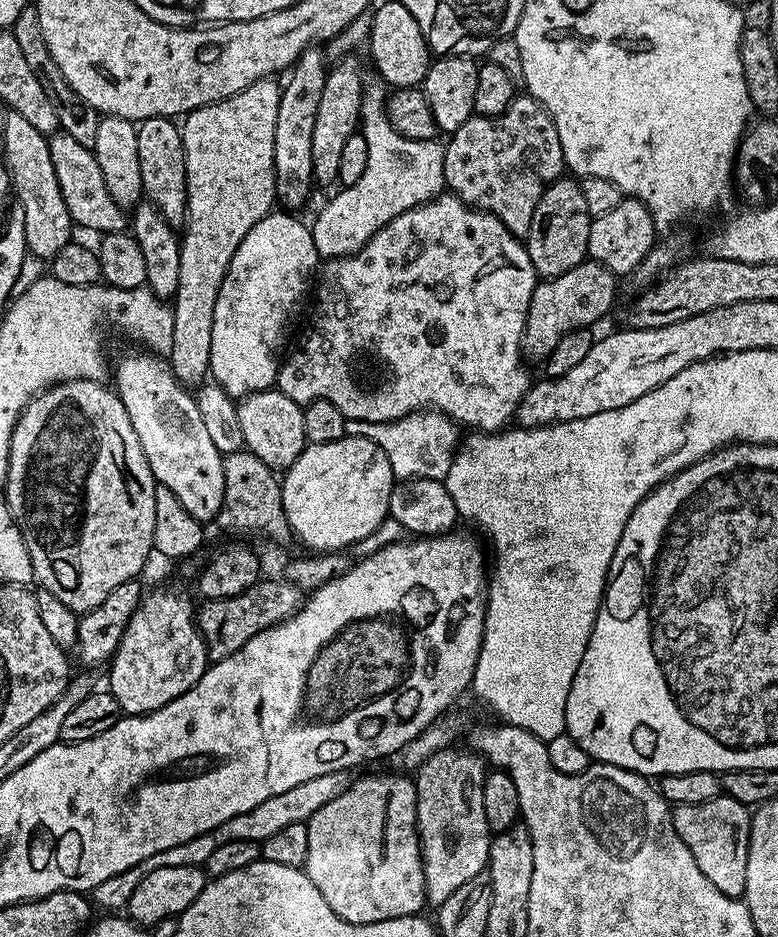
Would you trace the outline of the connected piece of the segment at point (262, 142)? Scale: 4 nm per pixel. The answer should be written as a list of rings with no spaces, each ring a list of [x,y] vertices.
[[[275,79],[259,80],[251,84],[246,90],[242,90],[237,96],[231,96],[228,100],[219,100],[216,104],[207,104],[205,108],[196,108],[187,113],[182,120],[182,131],[184,133],[184,157],[186,158],[186,194],[188,195],[188,215],[182,225],[182,239],[180,242],[180,253],[182,254],[182,267],[178,277],[178,290],[170,307],[174,314],[174,346],[170,346],[170,354],[166,357],[172,366],[174,378],[182,387],[189,390],[199,389],[200,385],[209,379],[210,373],[210,333],[214,330],[214,302],[218,302],[218,290],[226,278],[226,270],[230,266],[230,258],[234,258],[234,250],[242,246],[242,238],[250,234],[250,230],[262,218],[273,211],[277,203],[276,183],[274,182],[274,125],[278,122],[278,102],[280,101],[279,83]]]

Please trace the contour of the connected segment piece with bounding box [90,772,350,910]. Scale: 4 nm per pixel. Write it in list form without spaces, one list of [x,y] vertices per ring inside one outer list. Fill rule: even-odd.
[[[348,772],[322,774],[322,778],[310,778],[310,782],[298,782],[298,786],[293,786],[291,790],[286,790],[282,794],[274,794],[274,798],[266,798],[266,802],[254,806],[254,810],[246,810],[246,814],[238,814],[238,818],[230,818],[230,822],[222,822],[222,826],[218,826],[198,838],[190,838],[190,842],[182,842],[182,846],[170,846],[170,850],[162,850],[162,854],[154,854],[154,858],[146,858],[146,862],[142,862],[122,874],[114,874],[114,878],[106,878],[106,882],[102,882],[97,888],[92,889],[91,903],[97,909],[123,909],[130,902],[130,894],[134,894],[138,882],[142,882],[142,878],[146,878],[146,874],[150,874],[150,870],[158,870],[162,866],[203,866],[210,858],[210,854],[214,854],[214,850],[218,850],[218,846],[223,846],[226,842],[235,840],[262,842],[266,838],[270,838],[270,834],[278,834],[278,830],[283,830],[286,826],[305,823],[318,810],[322,810],[322,806],[326,806],[326,802],[330,802],[330,798],[338,798],[338,794],[342,794],[342,790],[346,790],[349,783]]]

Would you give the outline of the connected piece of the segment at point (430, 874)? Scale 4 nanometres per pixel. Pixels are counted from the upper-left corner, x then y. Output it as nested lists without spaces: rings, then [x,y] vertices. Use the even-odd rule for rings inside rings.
[[[449,746],[443,752],[436,752],[427,762],[420,765],[414,776],[416,785],[416,833],[420,835],[420,853],[424,867],[424,898],[432,906],[439,906],[442,902],[446,902],[446,898],[450,898],[450,894],[454,894],[454,890],[458,890],[458,886],[466,886],[466,882],[470,882],[470,878],[481,875],[488,867],[488,851],[492,845],[493,833],[488,831],[486,809],[482,807],[482,786],[486,775],[486,764],[475,751],[467,751],[459,752],[456,746]]]

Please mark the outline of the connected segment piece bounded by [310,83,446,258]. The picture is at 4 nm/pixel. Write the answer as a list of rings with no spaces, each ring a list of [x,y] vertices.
[[[369,83],[364,89],[364,101],[360,111],[360,128],[370,149],[366,171],[354,186],[341,187],[340,193],[321,210],[316,221],[311,221],[314,246],[321,258],[352,256],[382,226],[389,224],[398,214],[435,200],[445,191],[444,144],[436,140],[406,138],[390,126],[386,107],[386,92],[379,83]]]

